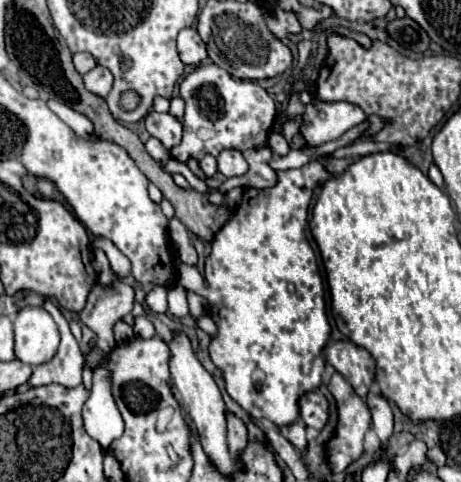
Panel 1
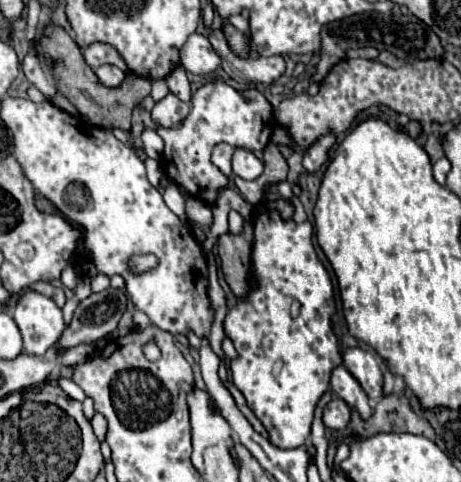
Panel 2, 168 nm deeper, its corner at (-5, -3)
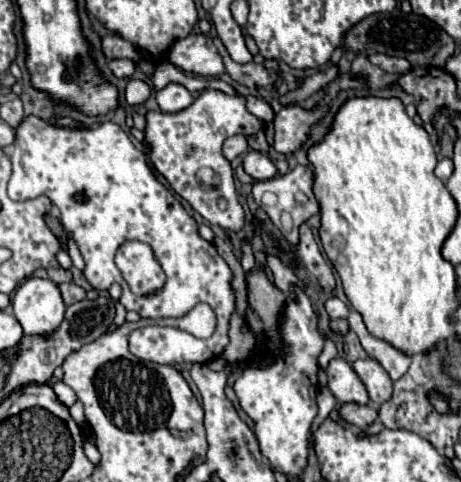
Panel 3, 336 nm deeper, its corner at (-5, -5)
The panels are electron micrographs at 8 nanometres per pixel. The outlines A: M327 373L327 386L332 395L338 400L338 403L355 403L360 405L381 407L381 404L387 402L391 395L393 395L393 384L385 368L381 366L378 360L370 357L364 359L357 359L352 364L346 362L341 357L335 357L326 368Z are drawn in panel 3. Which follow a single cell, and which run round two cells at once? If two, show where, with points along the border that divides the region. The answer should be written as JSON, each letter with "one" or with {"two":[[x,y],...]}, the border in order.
{"A":{"two":[[351,364],[350,366],[364,385],[370,403]]}}

